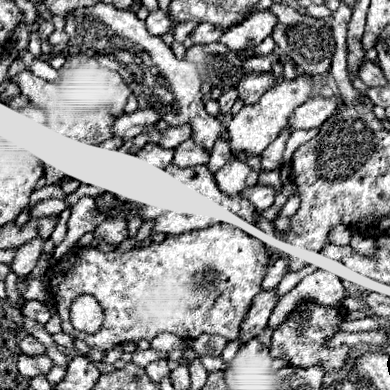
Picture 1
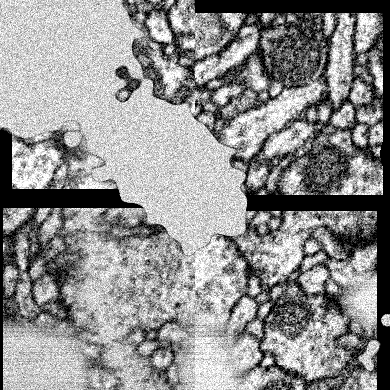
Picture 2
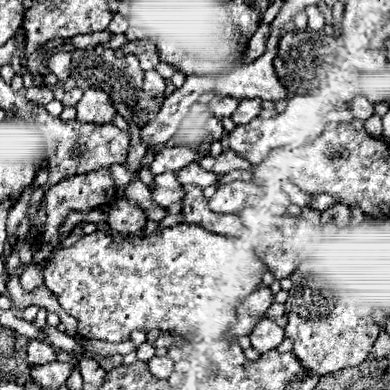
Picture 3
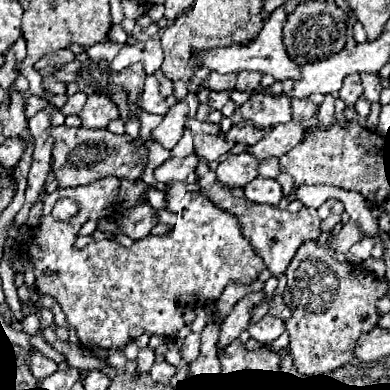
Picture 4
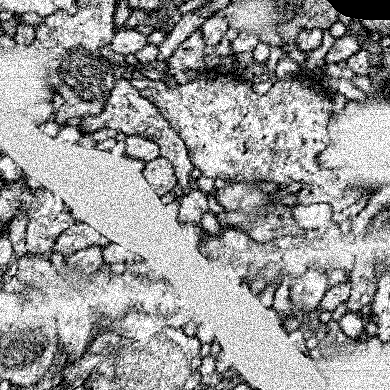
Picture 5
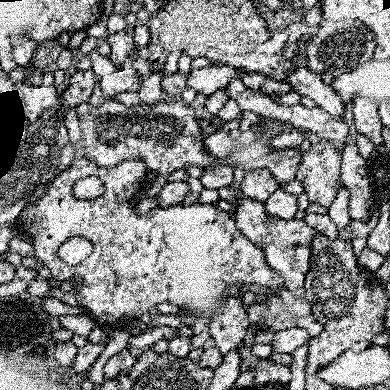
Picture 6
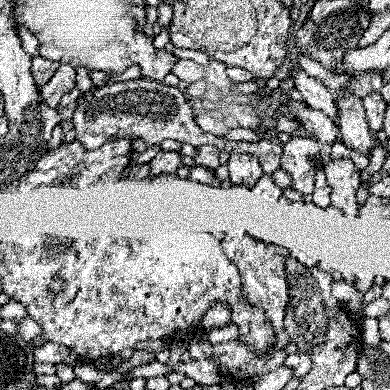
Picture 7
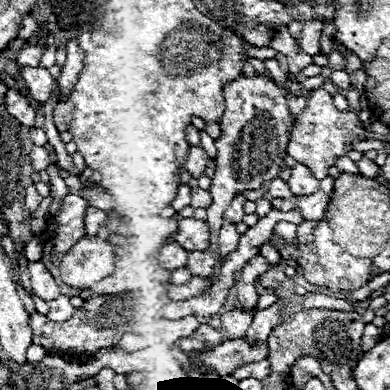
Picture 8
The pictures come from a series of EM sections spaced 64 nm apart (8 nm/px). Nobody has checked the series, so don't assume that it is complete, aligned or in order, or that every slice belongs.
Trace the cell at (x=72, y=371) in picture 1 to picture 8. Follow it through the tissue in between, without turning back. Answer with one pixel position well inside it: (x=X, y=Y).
(x=16, y=104)

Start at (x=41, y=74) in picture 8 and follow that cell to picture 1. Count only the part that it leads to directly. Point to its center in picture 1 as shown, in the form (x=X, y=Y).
(x=29, y=366)

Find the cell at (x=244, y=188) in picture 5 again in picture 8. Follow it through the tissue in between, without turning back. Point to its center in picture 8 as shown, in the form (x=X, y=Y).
(x=196, y=161)

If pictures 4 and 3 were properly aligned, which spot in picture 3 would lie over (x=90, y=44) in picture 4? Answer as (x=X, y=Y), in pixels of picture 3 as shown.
(x=87, y=36)

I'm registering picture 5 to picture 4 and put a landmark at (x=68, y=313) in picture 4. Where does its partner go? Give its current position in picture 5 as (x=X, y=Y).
(x=326, y=116)

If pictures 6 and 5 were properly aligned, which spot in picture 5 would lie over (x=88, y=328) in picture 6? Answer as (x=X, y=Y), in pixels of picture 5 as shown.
(x=331, y=78)

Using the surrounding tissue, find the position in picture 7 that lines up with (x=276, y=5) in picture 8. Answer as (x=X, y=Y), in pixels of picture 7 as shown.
(x=10, y=111)

